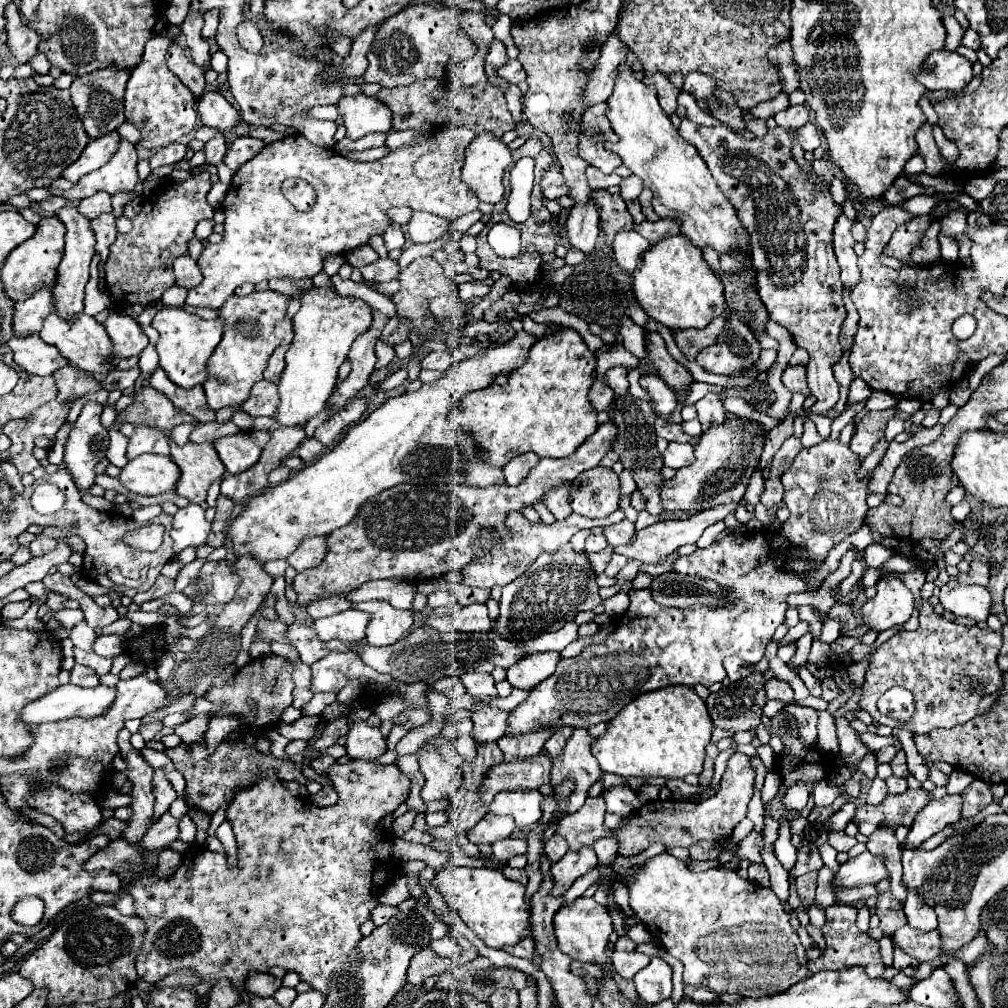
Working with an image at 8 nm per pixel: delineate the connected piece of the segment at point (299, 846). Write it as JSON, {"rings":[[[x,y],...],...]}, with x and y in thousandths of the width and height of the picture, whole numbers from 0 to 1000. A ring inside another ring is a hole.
{"rings":[[[348,754],[344,758],[330,758],[326,762],[324,770],[330,772],[330,780],[336,788],[336,796],[332,800],[326,800],[326,802],[314,802],[314,800],[307,798],[305,792],[291,790],[289,784],[285,784],[281,776],[271,774],[271,772],[261,772],[253,780],[237,786],[233,790],[233,794],[229,796],[229,800],[225,802],[225,813],[229,813],[231,827],[233,827],[235,837],[237,837],[235,859],[227,861],[225,855],[223,855],[223,847],[215,847],[215,845],[207,845],[207,843],[197,841],[197,839],[189,839],[182,847],[182,857],[178,859],[178,863],[170,871],[160,873],[160,871],[148,867],[148,869],[138,871],[138,873],[134,873],[126,879],[126,885],[134,891],[134,907],[138,911],[142,911],[144,917],[146,917],[144,933],[142,933],[142,938],[140,938],[136,954],[134,954],[136,956],[136,966],[138,966],[140,972],[144,972],[148,976],[154,976],[154,974],[162,972],[166,966],[172,966],[176,962],[189,962],[199,974],[207,974],[209,980],[217,972],[227,972],[233,978],[233,982],[239,986],[239,994],[249,994],[251,986],[243,978],[243,972],[249,964],[265,964],[269,958],[279,958],[283,962],[295,964],[301,974],[305,974],[311,982],[316,982],[322,988],[324,982],[326,982],[328,970],[336,962],[346,964],[346,962],[352,962],[356,958],[358,952],[356,952],[356,946],[354,946],[354,937],[360,931],[358,925],[356,925],[356,919],[362,913],[366,913],[368,905],[376,897],[376,893],[374,893],[376,885],[388,873],[388,867],[386,867],[388,863],[386,861],[390,861],[390,833],[388,833],[386,827],[376,823],[374,817],[380,810],[390,808],[390,804],[404,792],[408,778],[406,778],[406,772],[400,770],[392,758],[380,760],[380,758],[374,758],[374,756],[364,756],[364,754]]]}

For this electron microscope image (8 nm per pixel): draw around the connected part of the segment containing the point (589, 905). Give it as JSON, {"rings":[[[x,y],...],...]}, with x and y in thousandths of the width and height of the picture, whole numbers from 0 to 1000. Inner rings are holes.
{"rings":[[[574,889],[572,893],[555,901],[555,905],[549,911],[549,919],[557,944],[564,946],[568,952],[592,954],[596,956],[596,960],[600,960],[600,942],[604,937],[604,927],[608,925],[606,907],[602,905],[600,899],[592,897],[588,891]]]}

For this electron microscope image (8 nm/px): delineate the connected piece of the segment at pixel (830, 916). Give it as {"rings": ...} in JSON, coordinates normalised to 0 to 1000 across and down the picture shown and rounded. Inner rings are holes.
{"rings":[[[826,897],[824,901],[820,901],[820,913],[816,919],[816,929],[820,935],[818,944],[811,950],[811,952],[803,952],[801,962],[803,966],[814,964],[814,962],[836,962],[842,958],[858,958],[860,966],[864,970],[872,970],[878,962],[874,944],[872,944],[872,935],[866,933],[862,927],[852,925],[852,921],[848,919],[848,911],[850,911],[850,901],[842,899],[842,897]]]}

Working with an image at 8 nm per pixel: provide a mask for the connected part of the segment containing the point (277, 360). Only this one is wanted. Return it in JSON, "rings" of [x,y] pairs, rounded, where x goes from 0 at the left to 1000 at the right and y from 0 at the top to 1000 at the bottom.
{"rings":[[[277,343],[277,347],[271,349],[271,353],[267,355],[267,363],[263,367],[263,375],[269,379],[277,379],[281,367],[283,367],[283,349],[287,347],[287,343]]]}

